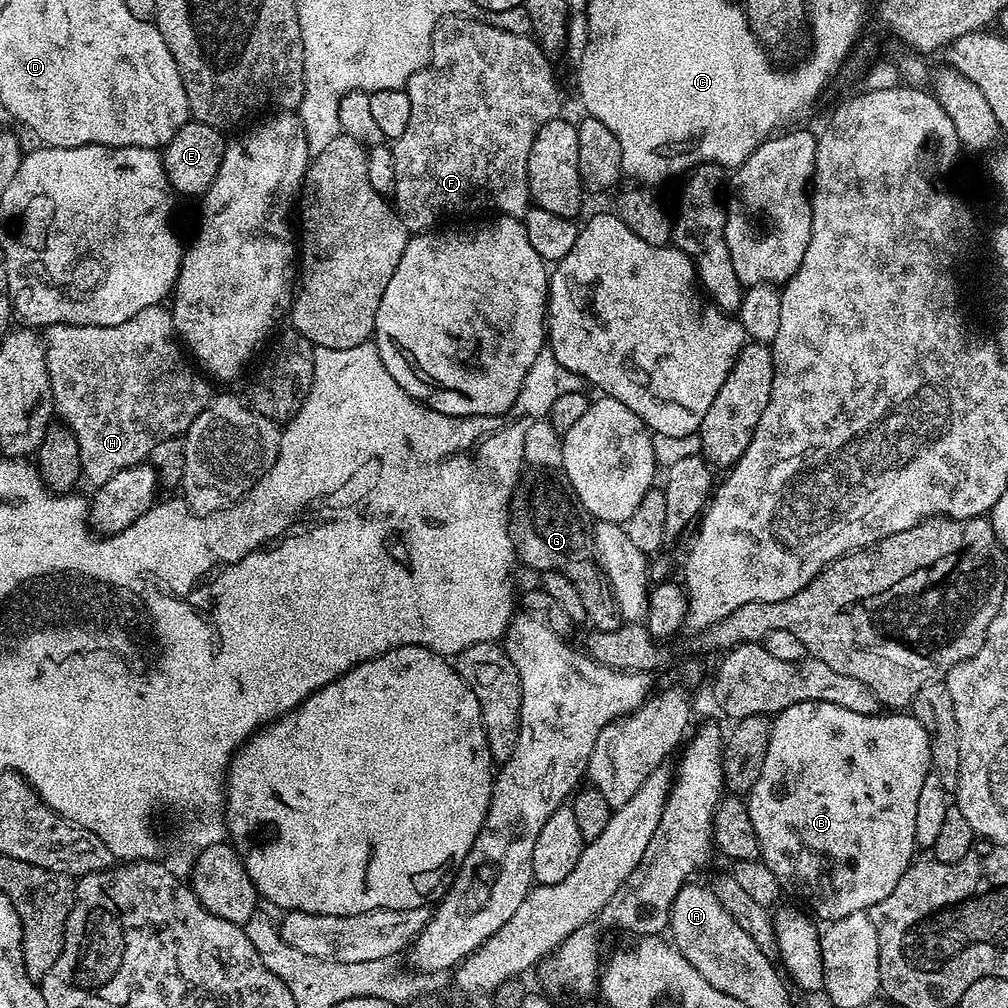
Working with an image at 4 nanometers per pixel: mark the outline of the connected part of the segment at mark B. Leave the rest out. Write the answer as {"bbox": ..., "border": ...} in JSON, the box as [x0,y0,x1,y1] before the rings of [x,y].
{"bbox":[746,702,932,922],"border":[[[798,702],[794,706],[786,706],[786,710],[775,713],[774,719],[772,720],[770,738],[768,739],[766,762],[762,762],[762,774],[758,774],[758,782],[754,782],[754,786],[746,793],[749,818],[753,823],[754,832],[757,834],[757,844],[760,847],[759,859],[776,875],[780,882],[783,882],[785,885],[787,885],[787,883],[793,884],[793,886],[808,899],[808,904],[812,907],[813,912],[811,912],[811,915],[815,917],[817,921],[824,920],[823,922],[831,922],[838,918],[846,918],[846,914],[867,912],[868,909],[872,908],[878,902],[882,902],[882,898],[886,898],[890,894],[890,890],[894,890],[894,886],[898,886],[898,878],[902,878],[902,874],[907,870],[909,864],[913,863],[914,855],[912,856],[912,852],[915,853],[917,851],[916,839],[914,838],[914,821],[916,808],[918,807],[918,793],[922,791],[922,782],[926,782],[926,778],[932,767],[930,738],[926,734],[926,730],[922,730],[922,722],[918,722],[915,716],[911,714],[884,715],[888,716],[879,716],[879,714],[858,714],[854,710],[846,710],[842,706],[834,706],[830,702]]]}

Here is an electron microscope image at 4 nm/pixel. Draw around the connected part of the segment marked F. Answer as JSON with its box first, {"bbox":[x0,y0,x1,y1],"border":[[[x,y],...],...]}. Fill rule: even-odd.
{"bbox":[390,15,560,234],"border":[[[471,15],[447,16],[441,20],[440,25],[432,35],[432,56],[428,65],[418,70],[406,85],[406,91],[410,98],[410,123],[402,138],[398,138],[391,145],[390,151],[394,160],[394,178],[390,189],[391,195],[396,195],[394,207],[398,218],[402,218],[402,226],[406,226],[409,234],[419,234],[437,227],[436,220],[443,216],[452,216],[455,212],[484,212],[489,208],[492,214],[501,216],[515,216],[522,218],[528,213],[530,197],[528,195],[528,159],[530,158],[530,146],[534,146],[534,138],[546,122],[557,119],[560,112],[560,88],[556,85],[556,72],[552,69],[549,53],[540,49],[539,44],[531,35],[510,34],[510,30],[495,28],[492,23],[480,20],[471,20]]]}

